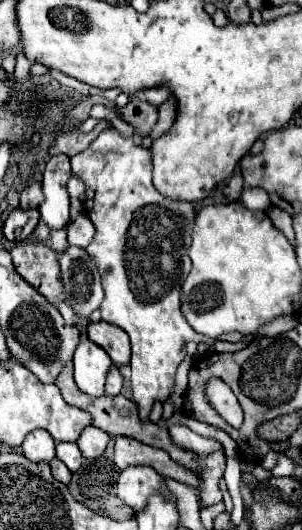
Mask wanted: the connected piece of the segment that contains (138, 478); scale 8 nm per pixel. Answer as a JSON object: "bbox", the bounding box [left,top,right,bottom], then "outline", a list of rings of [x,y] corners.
{"bbox":[117,466,167,512],"outline":[[[129,466],[117,480],[117,496],[139,512],[151,494],[167,494],[165,480],[149,466]]]}

